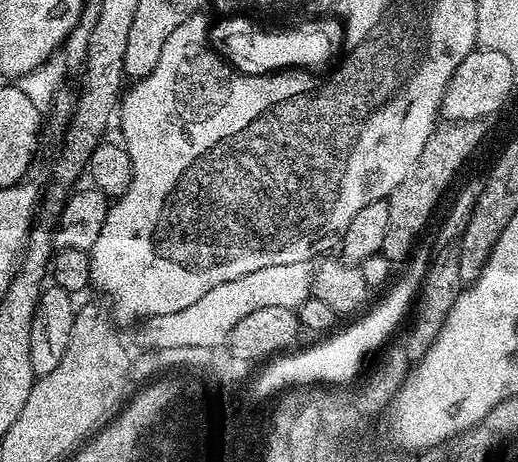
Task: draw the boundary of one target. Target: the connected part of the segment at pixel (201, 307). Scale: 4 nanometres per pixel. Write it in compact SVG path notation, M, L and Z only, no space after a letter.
M282 264L279 267L262 268L244 275L241 279L220 283L197 303L172 315L145 318L138 326L136 341L143 350L178 347L214 348L227 342L228 335L247 315L264 307L290 307L298 309L311 296L313 264Z

